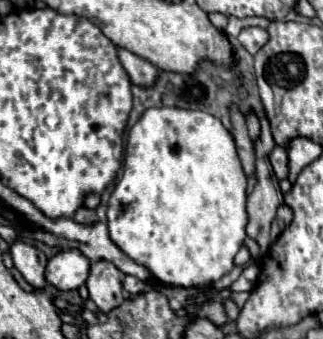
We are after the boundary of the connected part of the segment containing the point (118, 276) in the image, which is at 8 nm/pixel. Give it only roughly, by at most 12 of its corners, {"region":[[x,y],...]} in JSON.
{"region":[[96,261],[86,281],[90,299],[108,313],[126,299],[126,275]]}

